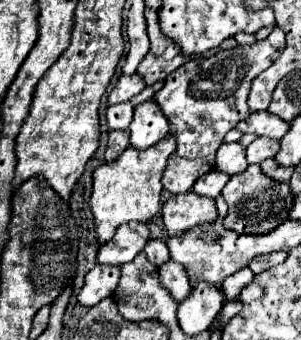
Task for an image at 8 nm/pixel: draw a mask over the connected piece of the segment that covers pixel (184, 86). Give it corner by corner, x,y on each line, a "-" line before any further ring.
274,28
274,32
254,44
238,44
230,50
220,50
210,58
196,58
186,62
182,68
166,78
166,84
156,92
156,100
168,120
170,134
176,138
178,148
170,156
162,184
164,190
172,194
190,192
194,182
214,170
216,150
224,144
224,136
240,120
250,116
246,104
250,84
254,76
264,72
284,50
284,32

